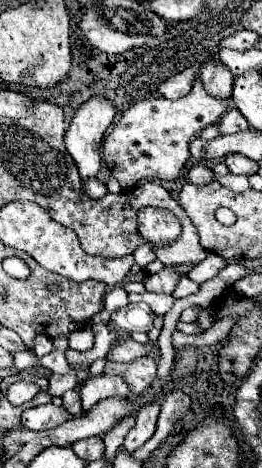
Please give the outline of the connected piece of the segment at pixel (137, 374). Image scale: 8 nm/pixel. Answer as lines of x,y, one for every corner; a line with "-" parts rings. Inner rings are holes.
143,357
141,361
133,363
109,363
105,367
105,373
125,377
131,391
135,395
141,395
157,379
157,361
153,357

